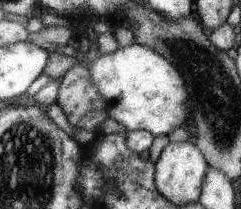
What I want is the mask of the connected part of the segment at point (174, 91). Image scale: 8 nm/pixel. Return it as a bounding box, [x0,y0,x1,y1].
[82,42,191,136]

